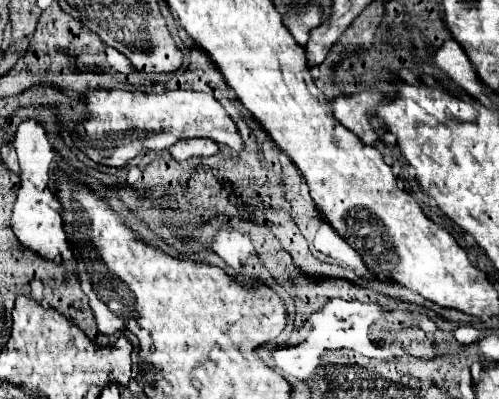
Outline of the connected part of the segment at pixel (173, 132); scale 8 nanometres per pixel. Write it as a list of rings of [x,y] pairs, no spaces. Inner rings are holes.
[[[88,90],[84,96],[92,102],[92,108],[88,120],[80,126],[74,144],[80,150],[90,148],[88,156],[104,166],[122,168],[140,150],[168,148],[184,138],[212,138],[236,152],[246,148],[236,122],[226,114],[224,106],[206,92],[174,90],[164,94],[144,94],[124,90]]]

